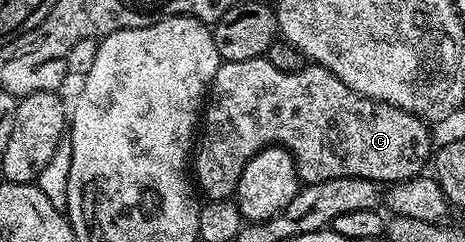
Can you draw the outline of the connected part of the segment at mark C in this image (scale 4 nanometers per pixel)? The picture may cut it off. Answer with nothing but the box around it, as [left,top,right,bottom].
[194,56,434,201]

